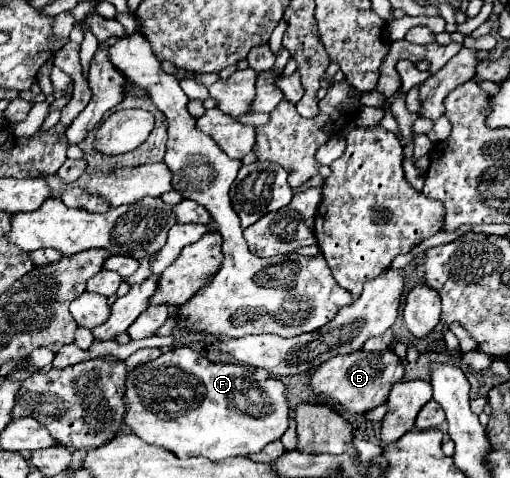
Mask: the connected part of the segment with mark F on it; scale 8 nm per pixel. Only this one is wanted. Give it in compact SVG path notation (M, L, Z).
M174 348L166 354L162 354L160 358L156 358L154 362L148 362L146 366L140 366L138 370L132 370L128 372L126 376L126 406L128 406L128 412L126 412L126 424L132 428L134 434L138 434L144 442L148 444L156 444L156 446L164 446L168 448L172 454L176 454L178 458L192 458L192 456L204 456L212 462L220 462L228 456L250 456L250 454L256 454L260 452L266 444L274 442L274 440L280 440L284 436L284 432L288 430L288 400L286 400L286 386L282 388L284 384L278 380L278 378L272 378L272 376L266 376L266 374L260 374L256 372L254 368L250 366L240 366L240 364L214 364L214 362L208 362L200 352L192 350L192 348Z

